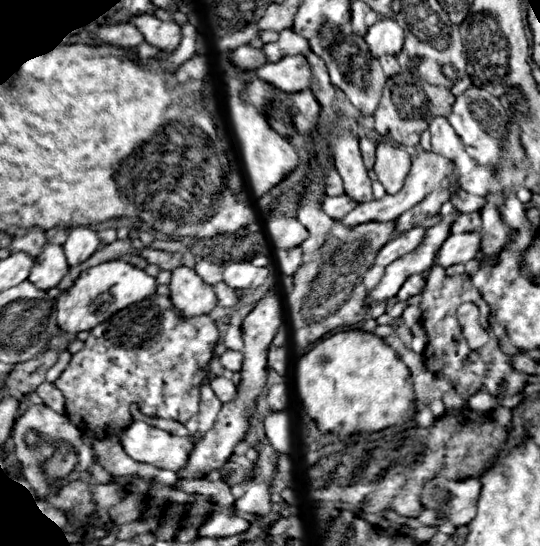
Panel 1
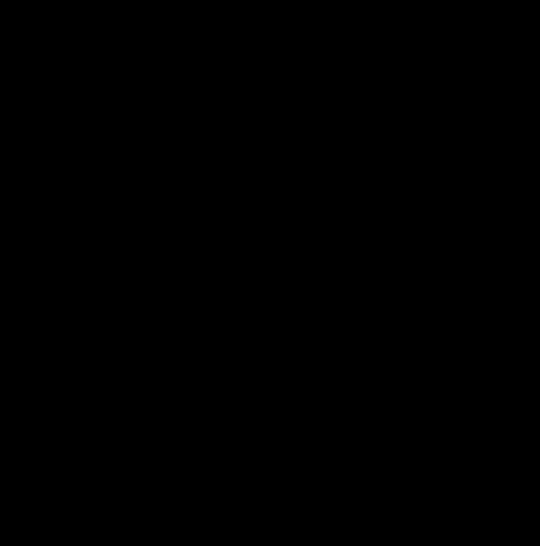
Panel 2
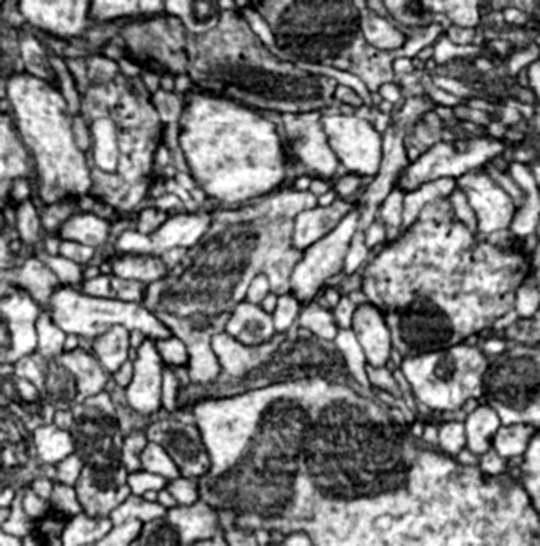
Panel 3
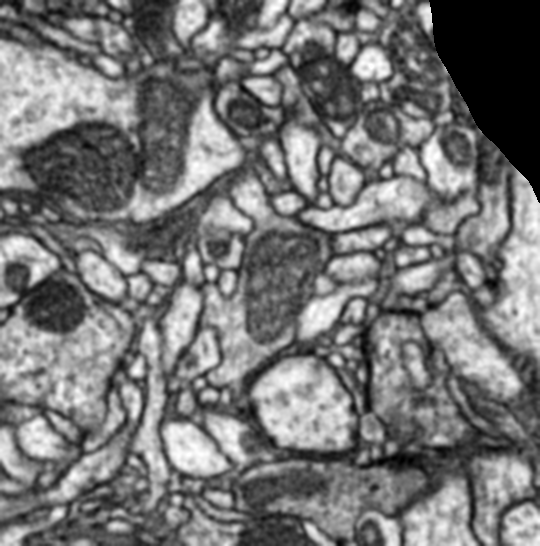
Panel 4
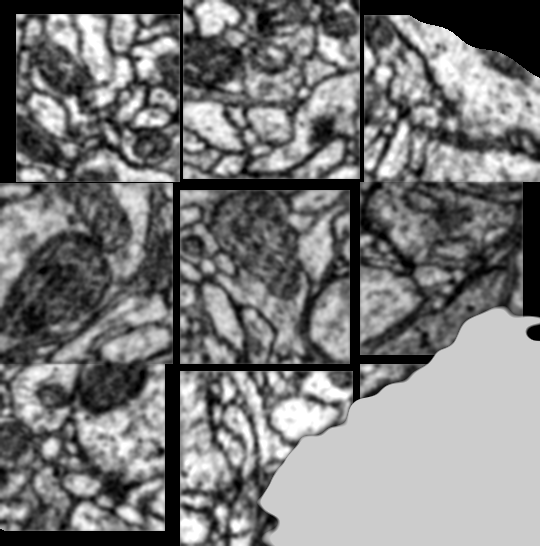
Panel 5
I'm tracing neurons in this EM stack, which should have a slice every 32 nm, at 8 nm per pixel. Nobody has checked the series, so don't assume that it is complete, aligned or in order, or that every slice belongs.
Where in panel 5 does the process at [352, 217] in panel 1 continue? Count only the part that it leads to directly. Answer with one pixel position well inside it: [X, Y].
[331, 109]

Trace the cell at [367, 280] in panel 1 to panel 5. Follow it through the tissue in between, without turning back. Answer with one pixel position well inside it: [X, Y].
[299, 222]

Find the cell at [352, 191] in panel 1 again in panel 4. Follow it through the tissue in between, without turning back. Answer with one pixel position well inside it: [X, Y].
[300, 145]

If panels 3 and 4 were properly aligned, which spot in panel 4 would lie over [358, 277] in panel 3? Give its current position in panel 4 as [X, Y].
[138, 324]

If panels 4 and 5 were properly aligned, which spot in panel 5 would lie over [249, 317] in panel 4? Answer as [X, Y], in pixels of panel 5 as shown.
[266, 282]

